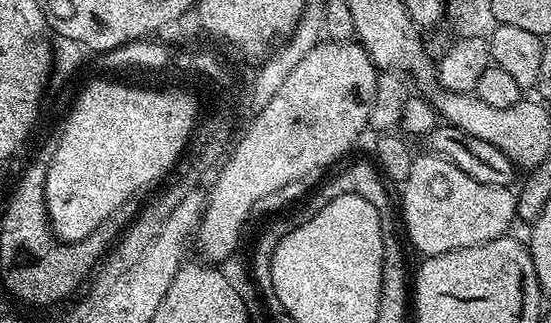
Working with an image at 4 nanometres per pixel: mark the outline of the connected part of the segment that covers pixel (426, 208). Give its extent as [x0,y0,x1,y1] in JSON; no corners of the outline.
[401,152,518,255]

